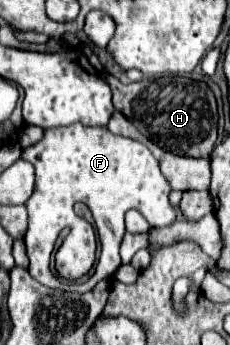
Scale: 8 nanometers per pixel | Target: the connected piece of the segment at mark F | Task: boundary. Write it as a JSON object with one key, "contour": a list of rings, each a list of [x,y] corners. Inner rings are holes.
{"contour":[[[58,126],[44,130],[40,142],[22,150],[20,158],[34,164],[36,168],[36,186],[32,196],[26,200],[28,210],[28,230],[24,236],[26,252],[30,258],[30,274],[48,288],[60,288],[68,292],[88,292],[102,278],[114,274],[120,266],[120,242],[124,236],[124,214],[130,208],[136,208],[144,214],[152,228],[164,228],[176,222],[176,210],[170,204],[170,182],[158,170],[158,162],[148,152],[144,154],[144,144],[138,140],[116,136],[106,126]],[[76,202],[86,202],[90,208],[101,252],[94,276],[84,284],[62,284],[50,272],[50,252],[54,250],[58,234],[70,224],[72,206]]]}

